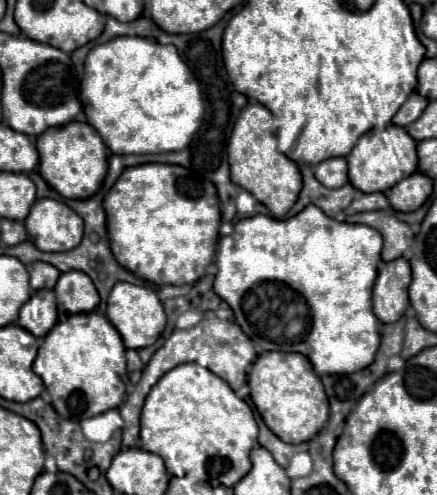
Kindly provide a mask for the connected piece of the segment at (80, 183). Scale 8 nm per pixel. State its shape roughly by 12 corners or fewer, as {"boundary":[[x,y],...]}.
{"boundary":[[89,123],[37,137],[41,177],[65,199],[89,199],[109,151]]}

